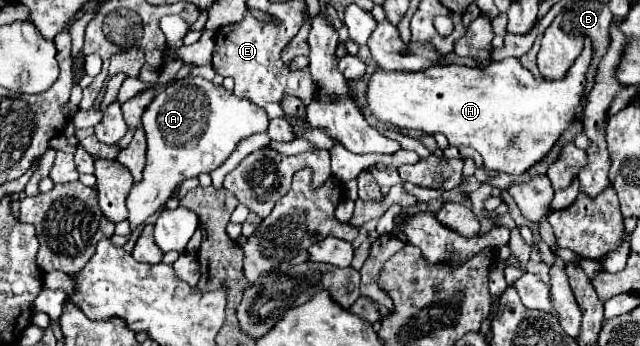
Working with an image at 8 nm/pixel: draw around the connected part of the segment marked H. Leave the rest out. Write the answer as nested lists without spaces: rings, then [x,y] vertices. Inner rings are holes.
[[[585,44],[585,50],[569,68],[569,76],[559,82],[551,80],[535,80],[529,70],[525,70],[517,58],[505,58],[501,62],[493,62],[489,68],[469,68],[459,64],[449,66],[431,66],[419,72],[407,70],[385,70],[375,68],[367,86],[367,110],[381,122],[391,124],[401,130],[421,130],[425,134],[441,132],[449,140],[451,146],[471,146],[481,158],[483,166],[493,172],[509,172],[523,174],[535,162],[539,162],[551,146],[557,142],[561,132],[569,126],[573,118],[581,118],[581,96],[585,90],[585,74],[591,62],[591,48]]]

